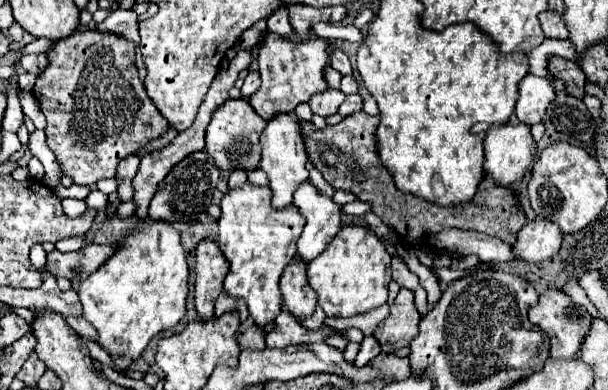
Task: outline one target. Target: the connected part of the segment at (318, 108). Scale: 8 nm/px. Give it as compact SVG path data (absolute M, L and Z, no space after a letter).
M328 88L328 90L322 92L322 94L314 94L308 104L310 104L310 108L312 108L314 114L318 114L318 116L322 116L322 118L328 118L328 116L332 116L332 114L338 112L338 108L340 108L340 104L344 102L344 98L346 98L344 92Z

